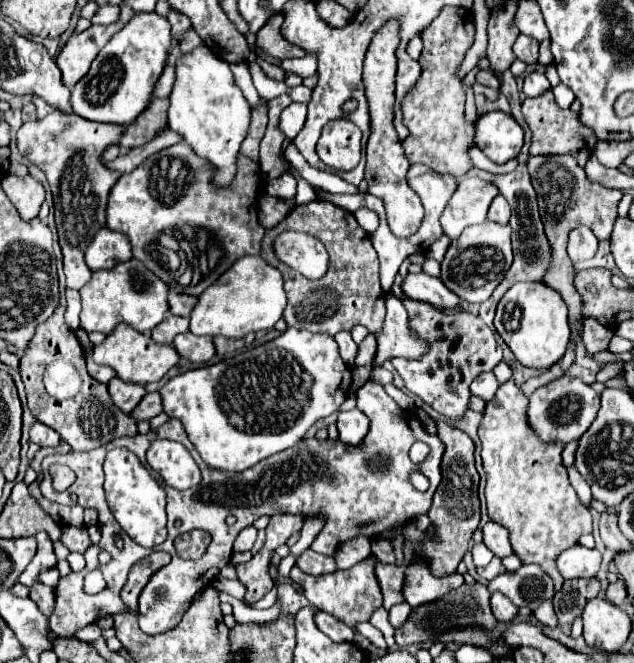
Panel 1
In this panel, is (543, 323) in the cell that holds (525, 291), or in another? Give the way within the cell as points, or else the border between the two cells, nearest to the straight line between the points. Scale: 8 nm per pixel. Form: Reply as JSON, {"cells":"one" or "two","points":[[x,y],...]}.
{"cells":"one","points":[[532,306]]}

